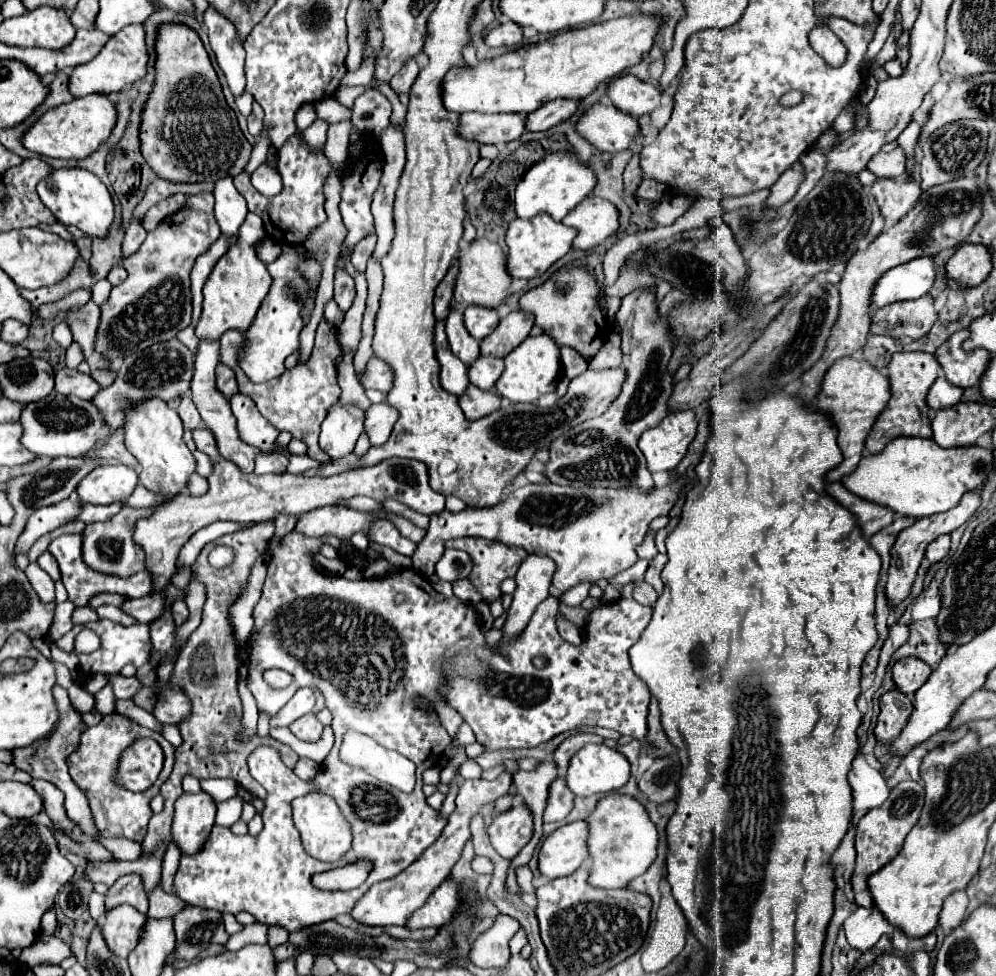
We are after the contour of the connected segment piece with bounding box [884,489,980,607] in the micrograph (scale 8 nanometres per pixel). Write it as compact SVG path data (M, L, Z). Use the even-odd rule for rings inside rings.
M980 489L972 491L972 493L966 493L960 501L960 505L956 505L954 509L950 511L944 511L944 513L936 513L932 517L922 517L920 521L916 521L912 527L904 529L900 535L898 535L898 541L894 543L890 555L892 555L892 561L890 561L890 569L888 569L888 581L886 581L886 599L892 607L900 605L908 595L910 595L910 589L912 589L912 583L916 579L916 573L918 573L918 567L920 567L920 561L924 559L924 549L928 543L932 543L936 537L944 535L944 533L950 533L954 529L958 529L962 523L966 523L974 511L980 507Z

